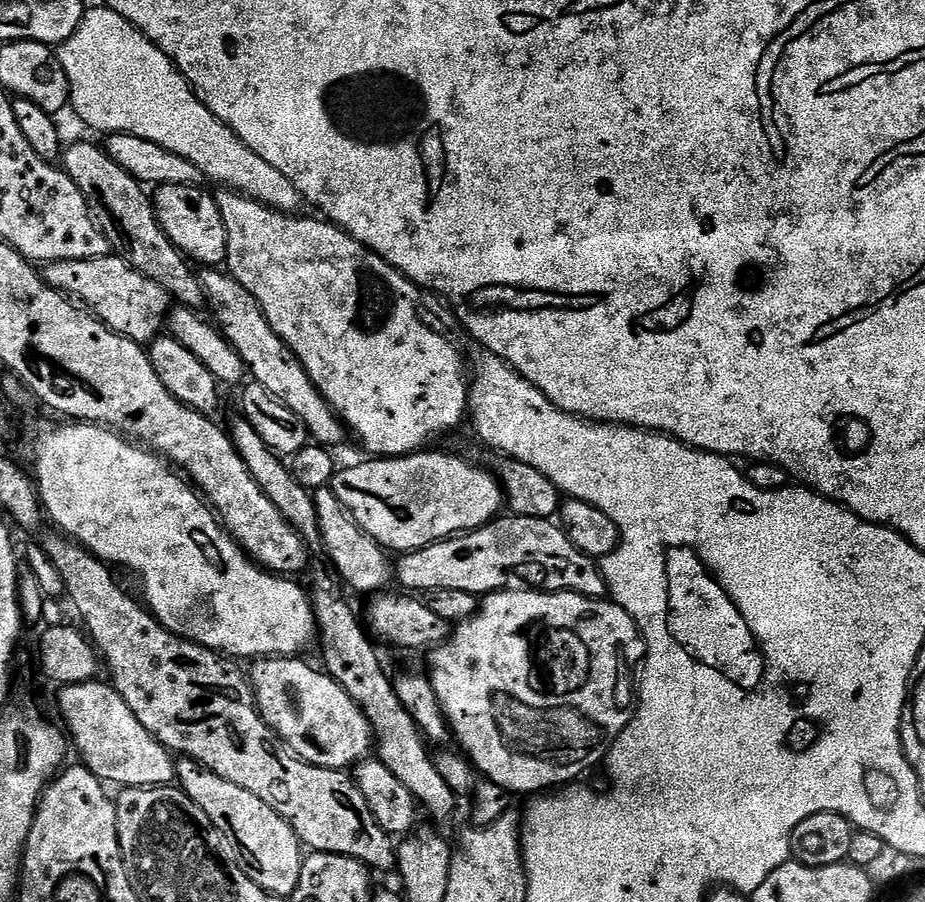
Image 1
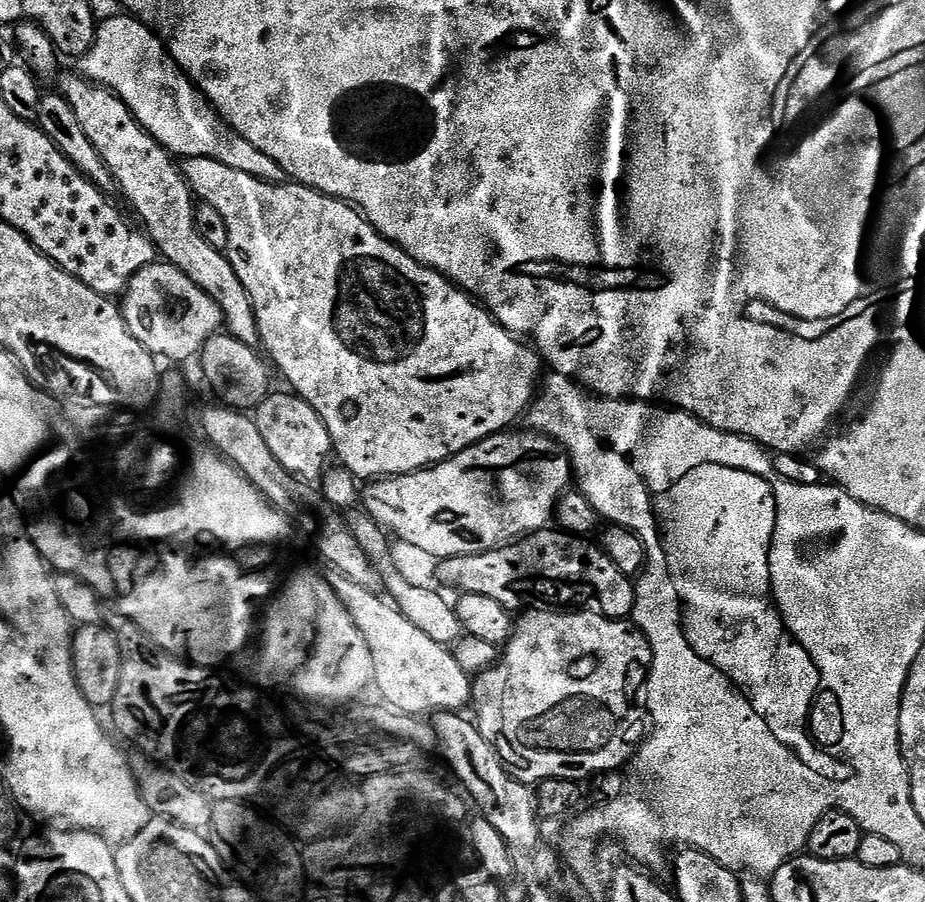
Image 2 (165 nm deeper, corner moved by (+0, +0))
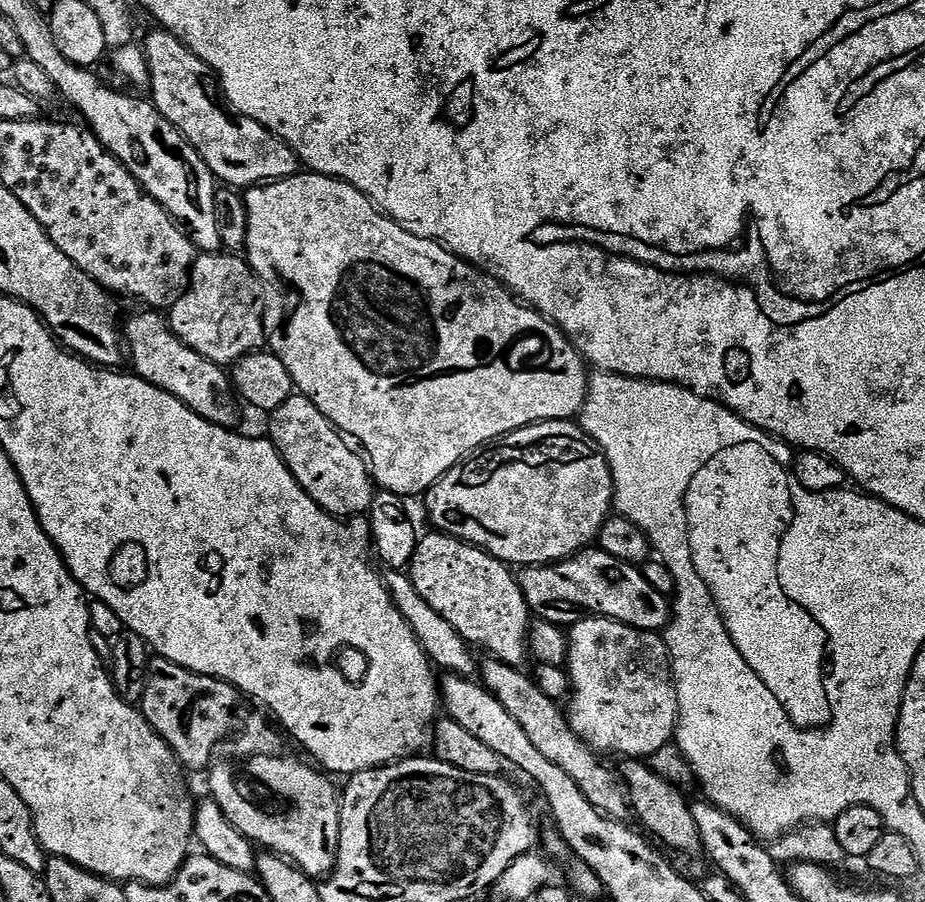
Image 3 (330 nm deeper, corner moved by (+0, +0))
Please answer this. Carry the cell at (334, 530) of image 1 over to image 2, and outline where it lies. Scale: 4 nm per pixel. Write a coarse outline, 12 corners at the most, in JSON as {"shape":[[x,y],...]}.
{"shape":[[362,512],[348,521],[391,601],[445,646],[464,631],[438,590],[406,582],[385,529]]}

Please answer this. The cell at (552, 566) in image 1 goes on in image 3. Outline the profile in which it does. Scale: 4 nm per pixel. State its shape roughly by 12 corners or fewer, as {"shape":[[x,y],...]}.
{"shape":[[592,546],[518,583],[537,617],[668,627],[669,597]]}

